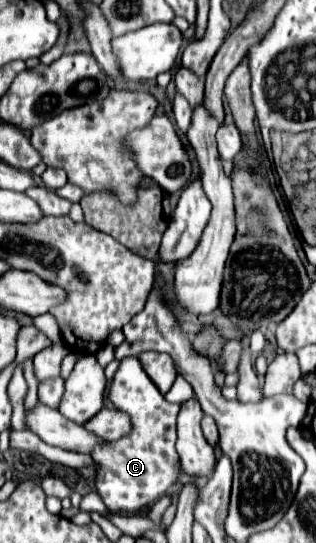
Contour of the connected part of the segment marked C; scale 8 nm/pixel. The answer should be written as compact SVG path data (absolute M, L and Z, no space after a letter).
M135 355L121 361L119 371L115 373L109 387L109 399L119 411L131 415L133 431L125 435L125 439L95 447L95 451L91 453L97 463L97 493L101 495L109 511L137 513L153 505L175 483L179 463L175 451L175 421L179 405L171 405L165 401L161 391L143 371L139 357Z

